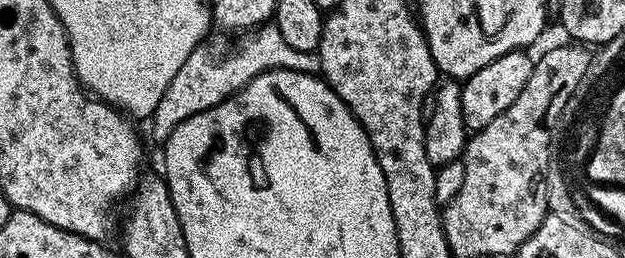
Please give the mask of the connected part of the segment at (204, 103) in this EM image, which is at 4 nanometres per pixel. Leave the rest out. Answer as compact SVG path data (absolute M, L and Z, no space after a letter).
M271 21L244 32L238 39L240 40L233 49L225 55L219 55L207 49L208 46L202 45L192 50L186 61L183 61L182 68L171 79L167 92L163 93L162 100L151 116L153 135L159 143L168 140L171 133L188 117L198 115L199 112L229 99L261 72L279 67L316 75L321 72L321 58L316 51L292 48L280 36L277 25Z

